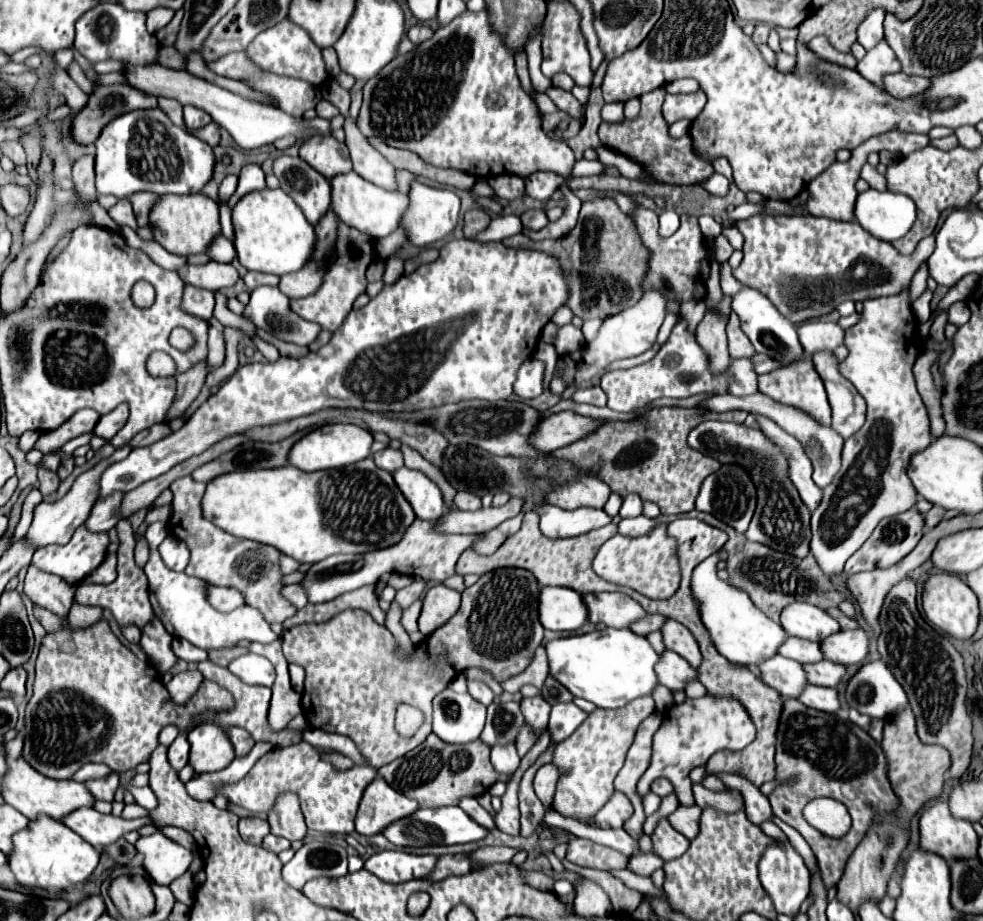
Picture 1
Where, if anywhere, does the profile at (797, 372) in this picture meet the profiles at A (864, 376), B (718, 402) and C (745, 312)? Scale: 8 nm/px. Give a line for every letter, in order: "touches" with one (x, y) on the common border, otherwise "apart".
A: apart
B: touches (795, 408)
C: touches (792, 363)

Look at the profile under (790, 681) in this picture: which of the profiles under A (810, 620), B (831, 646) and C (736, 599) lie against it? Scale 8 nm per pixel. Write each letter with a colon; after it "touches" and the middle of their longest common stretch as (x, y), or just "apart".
A: apart
B: apart
C: touches (768, 659)

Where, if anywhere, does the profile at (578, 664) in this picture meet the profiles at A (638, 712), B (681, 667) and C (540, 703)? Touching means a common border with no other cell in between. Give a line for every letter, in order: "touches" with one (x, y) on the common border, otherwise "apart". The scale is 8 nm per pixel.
A: touches (625, 705)
B: touches (656, 672)
C: apart

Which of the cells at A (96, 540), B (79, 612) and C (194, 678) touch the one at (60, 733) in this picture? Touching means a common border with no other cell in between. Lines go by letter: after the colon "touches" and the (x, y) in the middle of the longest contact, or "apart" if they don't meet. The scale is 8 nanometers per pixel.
A: touches (53, 574)
B: touches (78, 627)
C: touches (185, 703)

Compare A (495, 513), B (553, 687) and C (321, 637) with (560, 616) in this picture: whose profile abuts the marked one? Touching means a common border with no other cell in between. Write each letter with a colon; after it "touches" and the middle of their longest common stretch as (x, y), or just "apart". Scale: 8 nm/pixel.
A: apart
B: apart
C: touches (538, 610)

